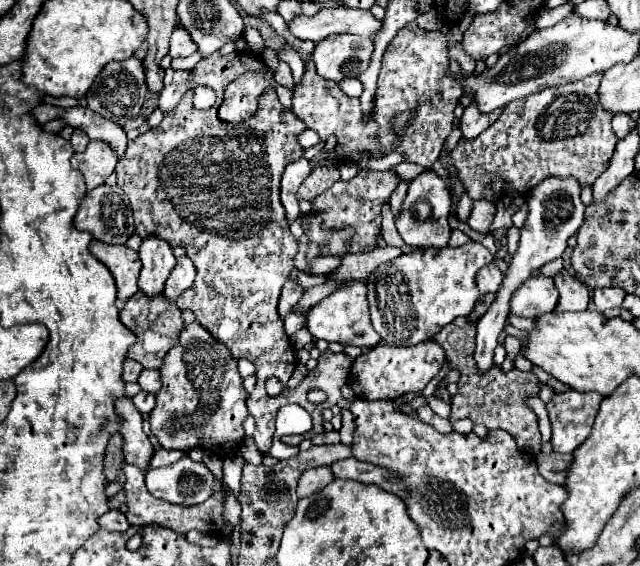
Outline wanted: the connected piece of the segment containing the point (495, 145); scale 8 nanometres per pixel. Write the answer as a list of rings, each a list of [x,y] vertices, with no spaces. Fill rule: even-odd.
[[[602,73],[588,75],[560,89],[544,89],[544,93],[514,101],[506,105],[500,117],[476,139],[462,139],[452,149],[452,159],[470,197],[482,199],[482,189],[486,186],[494,189],[496,197],[512,191],[526,195],[528,189],[550,175],[576,177],[582,185],[592,185],[608,167],[618,141],[610,129],[612,113],[600,109],[596,97],[600,79]]]

